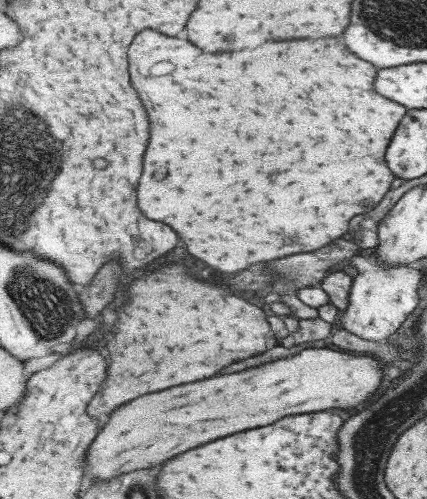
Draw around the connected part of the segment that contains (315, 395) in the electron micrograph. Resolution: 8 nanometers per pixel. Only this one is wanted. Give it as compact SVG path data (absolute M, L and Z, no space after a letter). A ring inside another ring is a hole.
M311 347L295 357L241 373L151 393L113 413L109 425L101 431L101 437L97 437L93 453L89 453L89 477L109 479L127 471L155 467L209 441L247 429L267 427L289 415L353 409L371 401L381 391L383 383L385 367L375 357Z

